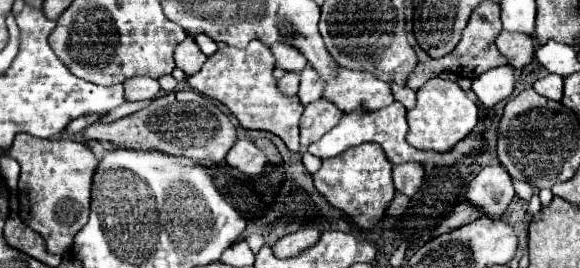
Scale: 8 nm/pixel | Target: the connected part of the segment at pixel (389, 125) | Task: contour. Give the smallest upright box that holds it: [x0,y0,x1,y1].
[308,101,484,165]

